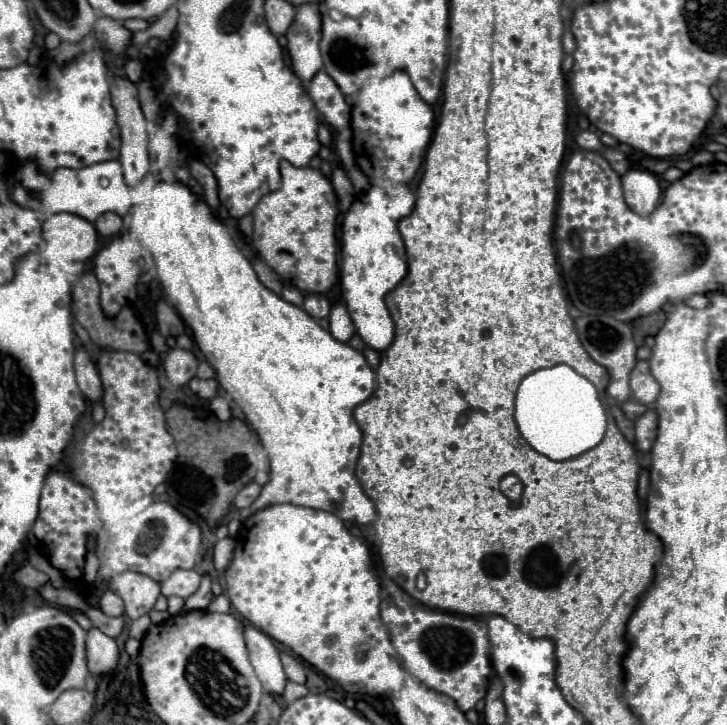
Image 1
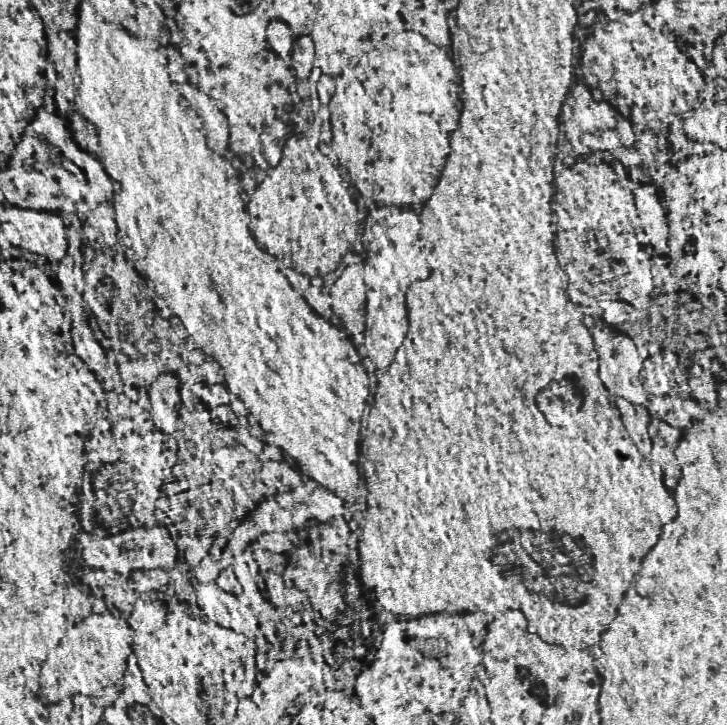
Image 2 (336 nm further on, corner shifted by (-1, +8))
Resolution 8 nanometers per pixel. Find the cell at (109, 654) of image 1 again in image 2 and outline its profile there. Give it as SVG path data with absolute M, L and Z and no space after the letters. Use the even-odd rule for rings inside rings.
M109 612L91 614L79 626L73 626L61 638L55 654L41 668L41 694L47 702L57 702L61 696L87 694L97 696L107 686L117 686L127 670L127 658L131 654L133 630L123 616Z

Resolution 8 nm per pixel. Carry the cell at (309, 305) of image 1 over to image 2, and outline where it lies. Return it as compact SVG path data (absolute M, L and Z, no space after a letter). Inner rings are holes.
M309 286L303 296L307 298L307 302L311 304L311 308L317 312L317 314L323 314L323 318L331 318L331 302L329 302L329 294L321 288L315 288L315 286Z

